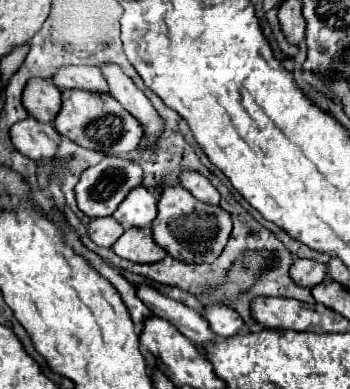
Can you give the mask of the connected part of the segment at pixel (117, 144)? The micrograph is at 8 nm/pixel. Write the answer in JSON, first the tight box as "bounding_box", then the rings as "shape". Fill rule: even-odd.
{"bounding_box":[55,89,143,155],"shape":[[[65,89],[61,93],[61,111],[55,117],[55,129],[69,137],[73,143],[101,151],[105,155],[127,155],[135,151],[143,139],[143,127],[141,123],[111,95],[107,93],[95,93],[95,91],[83,91],[83,89]]]}

